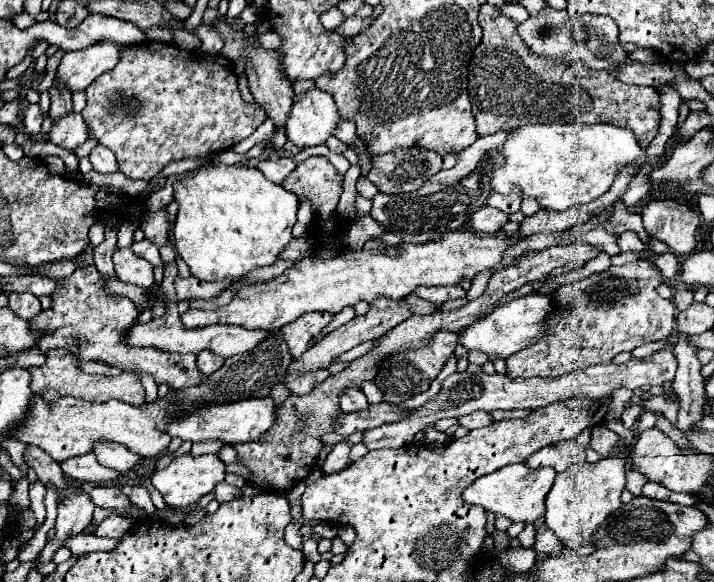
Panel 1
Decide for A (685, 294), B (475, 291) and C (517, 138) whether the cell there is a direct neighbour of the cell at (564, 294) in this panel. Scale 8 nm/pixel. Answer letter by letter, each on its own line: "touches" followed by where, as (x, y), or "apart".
A: touches (674, 305)
B: apart
C: apart

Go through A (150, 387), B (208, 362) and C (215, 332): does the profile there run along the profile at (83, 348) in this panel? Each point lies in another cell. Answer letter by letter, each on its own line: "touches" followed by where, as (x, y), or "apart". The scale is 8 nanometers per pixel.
A: touches (149, 375)
B: touches (199, 367)
C: touches (151, 347)

